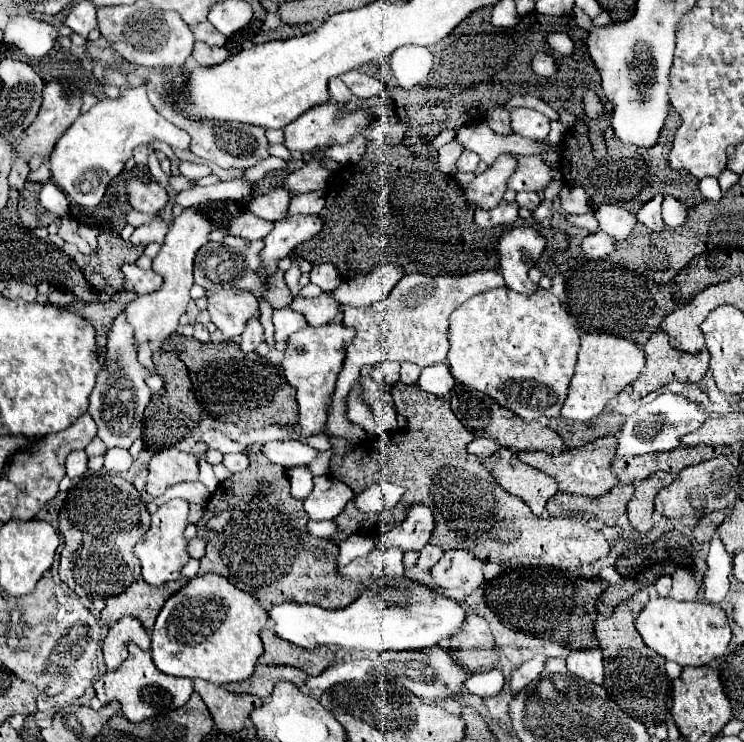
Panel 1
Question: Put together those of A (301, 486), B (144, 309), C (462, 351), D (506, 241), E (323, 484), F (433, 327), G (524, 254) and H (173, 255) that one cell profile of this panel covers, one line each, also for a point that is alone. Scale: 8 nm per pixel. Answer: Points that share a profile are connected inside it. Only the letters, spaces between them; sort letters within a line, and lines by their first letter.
A
B H
C
D G
E
F

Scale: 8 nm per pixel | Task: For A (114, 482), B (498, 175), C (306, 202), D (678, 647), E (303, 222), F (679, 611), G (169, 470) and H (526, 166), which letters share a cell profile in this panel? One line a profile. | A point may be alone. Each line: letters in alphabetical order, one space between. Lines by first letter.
A
B
C
D F
E
G
H

